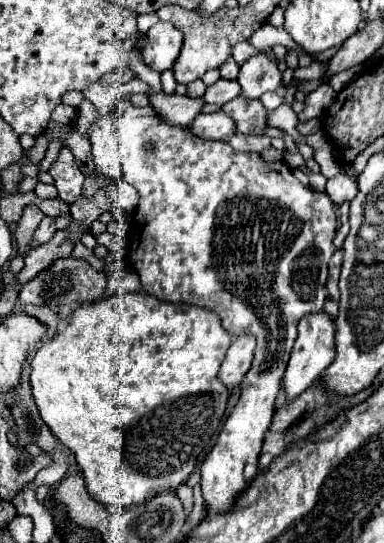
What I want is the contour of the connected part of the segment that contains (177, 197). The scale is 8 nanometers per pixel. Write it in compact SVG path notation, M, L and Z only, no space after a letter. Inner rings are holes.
M124 97L120 101L122 105L122 113L116 119L116 153L118 159L122 163L126 181L130 185L136 187L138 195L140 195L140 203L134 211L134 223L132 223L132 235L130 235L130 261L132 261L132 269L136 271L136 275L140 277L142 289L148 295L156 295L156 299L166 301L166 303L186 303L186 305L196 305L196 307L204 307L214 311L220 319L222 319L222 327L230 333L230 335L252 335L256 337L256 349L254 349L254 361L250 371L244 375L242 383L240 383L240 399L236 403L236 407L232 409L230 417L226 419L218 441L214 445L214 449L208 453L206 461L200 465L200 475L202 475L202 495L206 499L208 511L224 511L224 507L228 507L228 503L232 503L232 499L236 499L236 495L240 495L240 491L244 491L244 487L248 487L248 483L252 483L252 479L258 473L258 457L262 451L262 439L264 433L268 431L270 423L272 423L272 415L274 415L274 401L282 389L282 377L292 353L292 345L296 341L296 325L304 315L310 313L320 313L324 307L324 301L328 297L326 293L326 277L328 277L328 263L332 253L336 251L334 247L334 235L336 235L336 227L338 227L338 219L336 219L336 211L334 205L330 201L330 197L326 193L314 191L310 187L304 187L292 173L292 169L280 161L280 171L278 165L274 163L266 163L260 155L256 153L236 153L228 143L224 141L204 141L192 133L188 133L184 127L172 127L168 125L164 119L160 119L152 107L132 107L128 97ZM146 143L154 143L156 149L148 151L144 149Z

